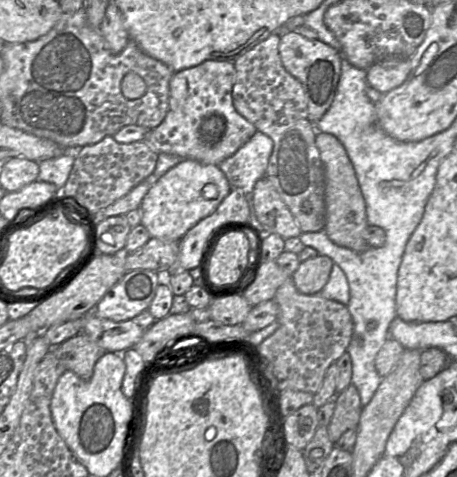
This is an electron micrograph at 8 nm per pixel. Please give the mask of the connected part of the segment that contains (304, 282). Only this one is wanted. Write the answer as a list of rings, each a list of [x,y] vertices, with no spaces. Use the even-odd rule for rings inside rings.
[[[317,255],[301,262],[292,275],[298,292],[305,295],[318,294],[327,284],[333,265],[333,260],[323,255]]]

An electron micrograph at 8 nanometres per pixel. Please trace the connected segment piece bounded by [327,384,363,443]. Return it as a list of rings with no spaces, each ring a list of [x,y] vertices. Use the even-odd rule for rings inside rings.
[[[353,384],[335,395],[335,404],[334,414],[327,426],[333,443],[347,430],[357,428],[363,409],[359,392]]]

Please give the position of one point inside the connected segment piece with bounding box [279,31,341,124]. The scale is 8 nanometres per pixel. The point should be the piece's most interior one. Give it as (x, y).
(317, 66)

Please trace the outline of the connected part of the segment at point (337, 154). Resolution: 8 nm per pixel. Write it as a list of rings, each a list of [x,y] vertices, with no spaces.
[[[317,132],[315,143],[324,168],[324,231],[336,245],[358,253],[365,252],[371,248],[363,238],[363,231],[368,226],[366,204],[354,167],[343,144],[332,134]]]

